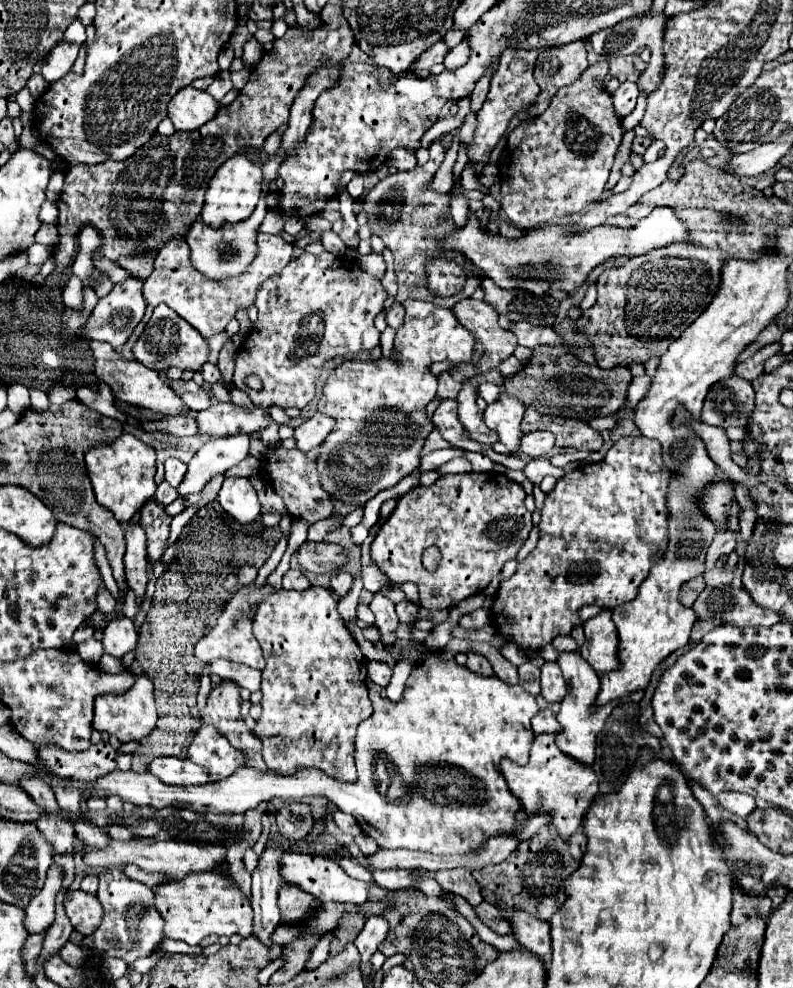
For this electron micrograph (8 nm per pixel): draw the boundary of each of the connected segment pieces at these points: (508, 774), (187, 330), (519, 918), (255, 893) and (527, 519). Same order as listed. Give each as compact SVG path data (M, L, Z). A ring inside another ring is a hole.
M556 733L536 735L534 743L532 743L532 753L530 753L528 765L520 767L510 759L502 759L500 771L506 779L512 795L516 795L516 799L520 801L522 811L528 817L546 813L550 819L548 825L554 827L562 839L568 839L580 827L584 811L588 809L594 795L598 793L598 777L590 765L564 755L556 747L554 739L556 739Z
M160 303L144 333L138 337L136 345L134 345L134 357L156 371L166 371L170 367L180 367L180 369L194 369L200 371L202 363L208 361L208 343L202 339L202 335L184 319L180 319L180 315L176 315L176 311L168 309L168 305Z
M502 911L502 917L506 917L512 923L512 935L534 955L538 955L544 963L544 967L550 967L552 957L552 939L550 939L550 923L536 919L534 915L524 915L524 911Z
M266 847L258 859L258 867L252 871L252 909L254 909L254 927L256 937L264 945L272 947L272 959L276 959L282 949L280 945L270 943L274 927L280 923L280 913L276 905L276 891L280 885L280 857L286 851L278 847Z
M496 471L442 475L434 485L418 485L398 499L396 509L384 521L376 539L372 541L372 559L380 567L380 571L386 573L394 583L416 583L422 607L452 609L460 601L482 593L490 585L490 581L500 573L502 565L514 559L524 541L528 539L528 533L532 529L532 515L524 507L524 499L524 489ZM430 545L436 545L442 553L442 561L434 573L428 573L422 567L422 553Z

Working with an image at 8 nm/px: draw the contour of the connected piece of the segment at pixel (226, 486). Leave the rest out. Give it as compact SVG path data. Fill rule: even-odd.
M226 477L218 493L222 509L238 523L252 523L260 517L260 503L254 487L244 477Z

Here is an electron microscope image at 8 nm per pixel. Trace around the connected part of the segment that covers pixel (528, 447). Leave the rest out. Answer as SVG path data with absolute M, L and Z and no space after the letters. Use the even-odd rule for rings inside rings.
M530 431L524 435L522 443L520 443L520 453L532 455L532 457L540 457L546 455L548 451L552 451L556 437L550 431Z

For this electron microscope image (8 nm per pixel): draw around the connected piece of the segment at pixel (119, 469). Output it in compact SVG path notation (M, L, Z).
M122 433L112 443L98 443L86 451L88 477L92 479L94 495L100 505L108 507L118 521L128 521L154 495L156 483L156 449L134 437Z

